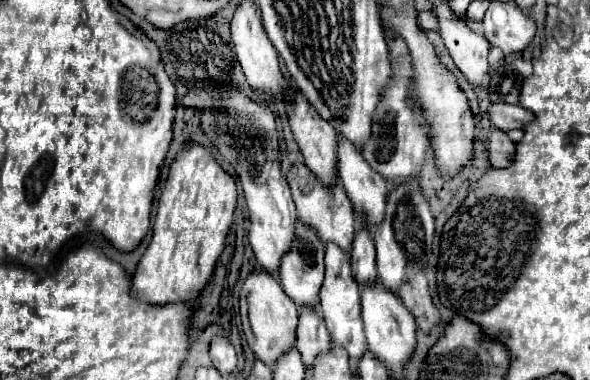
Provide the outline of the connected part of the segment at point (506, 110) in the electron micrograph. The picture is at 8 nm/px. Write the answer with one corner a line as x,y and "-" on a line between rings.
493,104
489,110
489,118
491,122
499,128
499,130
513,130
513,128
525,128
527,124
531,124
535,120
533,112
529,112
523,106
515,106
515,104

